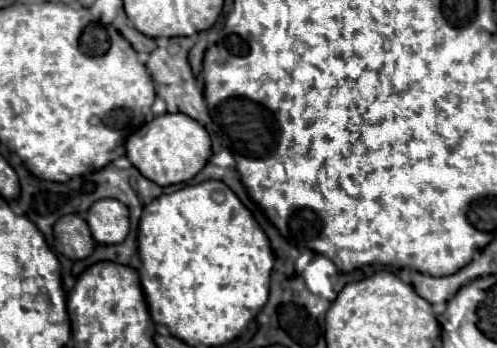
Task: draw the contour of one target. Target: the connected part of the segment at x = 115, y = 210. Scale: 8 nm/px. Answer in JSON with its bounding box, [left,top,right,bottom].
[86,200,128,244]

